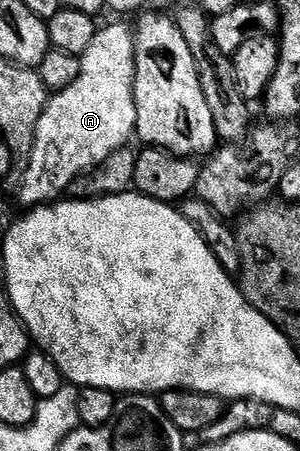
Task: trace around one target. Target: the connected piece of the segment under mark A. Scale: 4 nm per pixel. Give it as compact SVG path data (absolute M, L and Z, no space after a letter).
M110 23L96 33L92 45L80 57L80 73L68 89L49 96L36 125L34 146L28 152L30 160L26 163L26 172L22 175L22 184L18 187L18 199L23 208L41 207L53 203L63 193L69 192L75 179L91 172L99 163L103 163L112 153L127 146L136 132L136 105L134 104L134 45L136 35L122 23Z

